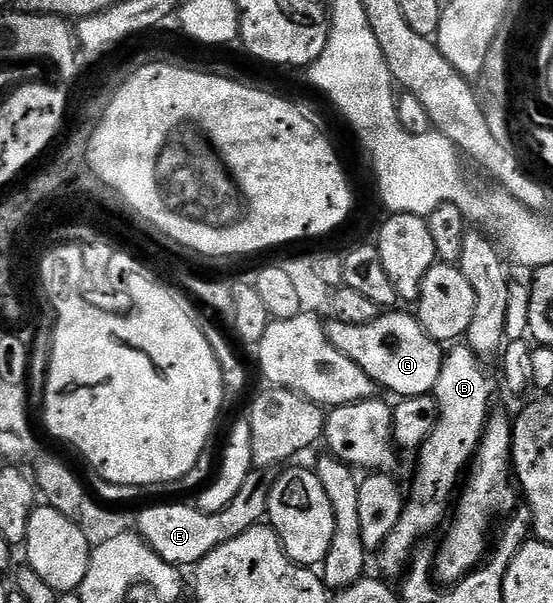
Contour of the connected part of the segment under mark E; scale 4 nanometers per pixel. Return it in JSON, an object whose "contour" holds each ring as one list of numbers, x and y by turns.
{"contour":[[255,469,248,473,248,481,240,485,240,493,228,501,228,505,223,511,216,513,204,513,199,511,197,506,186,503,158,503,155,507,146,507,142,512,136,515,136,531,141,535,142,540,154,550,164,561,173,563,179,569,193,568,212,549,232,541,232,537,240,537,240,533,248,533,248,529,259,526,267,518,270,505,270,485,271,476,265,470]]}

